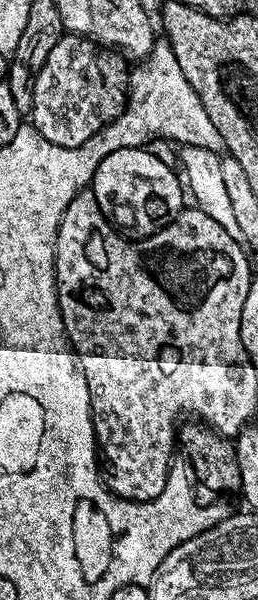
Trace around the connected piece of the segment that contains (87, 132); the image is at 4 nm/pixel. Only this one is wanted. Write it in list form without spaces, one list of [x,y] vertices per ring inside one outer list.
[[[65,33],[49,49],[33,89],[30,122],[53,145],[79,147],[127,106],[129,63],[118,50],[86,35]]]

